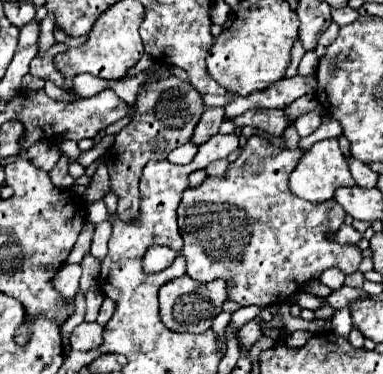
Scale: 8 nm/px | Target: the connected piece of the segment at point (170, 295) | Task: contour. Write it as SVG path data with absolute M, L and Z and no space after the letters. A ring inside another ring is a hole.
M188 274L182 278L174 278L166 284L162 284L160 292L160 318L162 322L176 332L206 332L212 326L214 312L216 316L222 310L222 302L228 298L226 294L226 282L224 280L212 280L212 282L196 282Z

